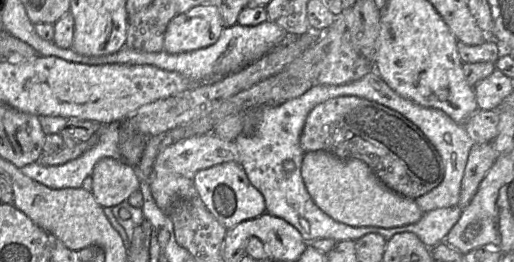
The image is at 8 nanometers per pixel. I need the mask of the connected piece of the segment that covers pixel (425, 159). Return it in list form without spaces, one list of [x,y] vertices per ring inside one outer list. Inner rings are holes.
[[[338,96],[315,106],[305,120],[300,146],[305,153],[325,151],[343,160],[361,160],[387,187],[410,199],[436,188],[445,175],[438,150],[411,120],[361,97]]]

